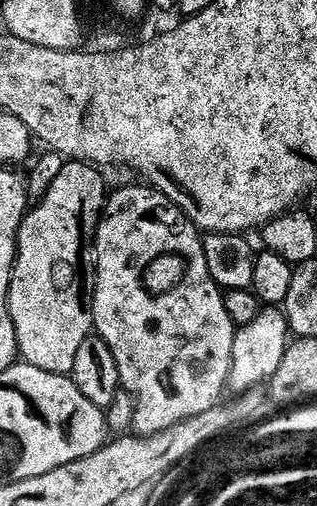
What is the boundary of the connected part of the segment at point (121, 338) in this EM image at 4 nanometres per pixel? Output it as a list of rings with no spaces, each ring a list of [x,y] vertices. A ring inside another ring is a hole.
[[[141,185],[142,187],[122,187],[119,191],[114,191],[105,200],[106,217],[102,224],[98,227],[98,240],[95,241],[94,247],[98,250],[98,279],[102,283],[106,283],[107,291],[102,291],[95,297],[92,302],[92,319],[96,324],[96,331],[100,338],[107,343],[114,355],[115,363],[118,366],[121,386],[125,387],[132,393],[134,397],[134,413],[132,415],[133,432],[137,436],[154,435],[162,430],[172,427],[183,420],[186,420],[194,415],[204,413],[205,410],[210,410],[219,405],[223,398],[222,390],[227,390],[227,379],[230,373],[231,357],[233,355],[233,339],[235,337],[236,328],[234,322],[228,317],[226,312],[226,301],[221,294],[210,295],[206,299],[206,307],[202,307],[202,303],[198,300],[198,294],[201,293],[202,287],[211,286],[212,279],[208,274],[208,263],[205,258],[199,257],[194,264],[186,271],[186,276],[175,285],[171,291],[162,291],[159,295],[153,295],[150,292],[150,287],[146,284],[146,270],[153,265],[157,259],[166,259],[170,255],[170,251],[178,251],[181,247],[199,246],[200,232],[193,223],[187,219],[186,214],[170,200],[163,191],[156,191],[149,185]]]

